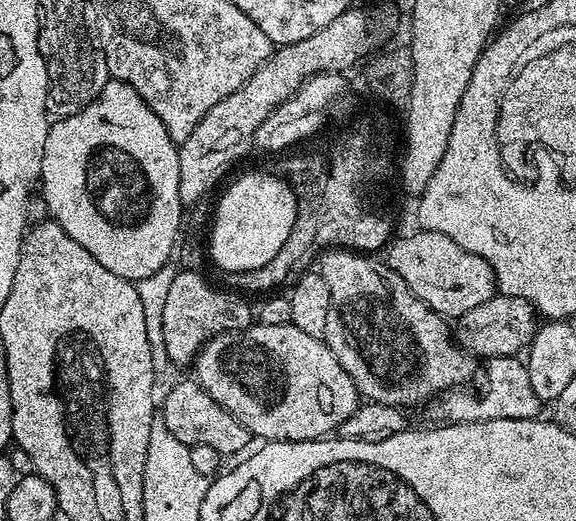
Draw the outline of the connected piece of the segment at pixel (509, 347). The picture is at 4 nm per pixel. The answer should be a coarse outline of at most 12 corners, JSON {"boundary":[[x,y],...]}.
{"boundary":[[495,294],[457,317],[478,358],[518,356],[539,317],[527,300]]}

